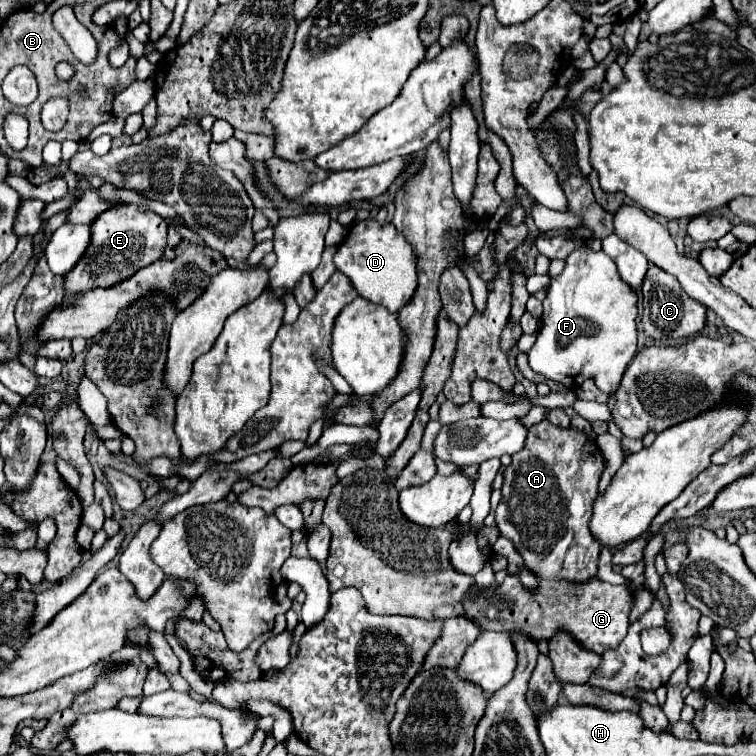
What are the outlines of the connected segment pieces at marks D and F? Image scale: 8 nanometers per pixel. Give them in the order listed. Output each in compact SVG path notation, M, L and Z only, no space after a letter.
M357 221L343 243L339 245L333 263L337 271L349 277L353 289L359 297L367 301L383 305L389 313L397 313L407 301L411 301L417 285L417 269L415 269L415 253L411 245L407 245L405 237L391 225L389 221Z
M587 245L583 249L573 251L565 259L565 271L551 279L551 283L559 285L557 299L551 301L549 297L543 301L543 315L541 315L541 331L537 335L537 341L533 349L529 351L529 365L533 371L545 375L551 381L563 383L565 387L577 387L587 379L593 379L593 383L603 393L615 393L621 377L635 357L637 351L637 295L631 291L631 287L621 281L615 263L603 253L591 251Z

